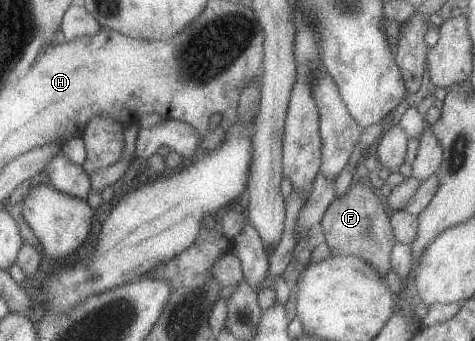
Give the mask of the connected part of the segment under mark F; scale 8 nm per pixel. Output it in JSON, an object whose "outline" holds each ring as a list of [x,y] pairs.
{"outline":[[[367,181],[351,184],[344,196],[338,196],[328,206],[321,222],[322,236],[336,257],[356,256],[368,262],[382,278],[390,271],[390,252],[395,244],[391,218],[382,206],[375,189]]]}

